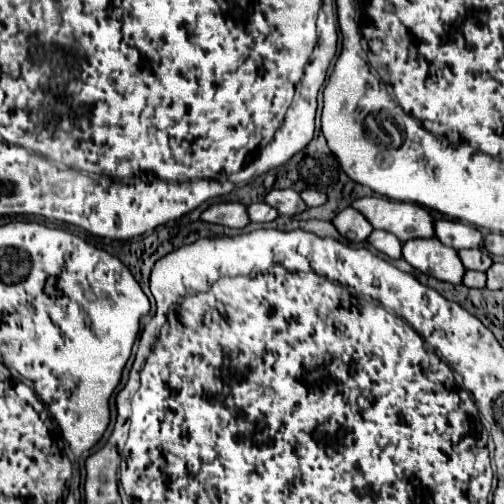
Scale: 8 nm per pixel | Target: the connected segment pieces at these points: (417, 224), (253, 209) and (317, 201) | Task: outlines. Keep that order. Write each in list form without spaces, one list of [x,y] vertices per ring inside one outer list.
[[[357,198],[351,204],[359,210],[373,228],[395,234],[401,242],[411,238],[431,238],[433,218],[429,212],[411,202],[393,202],[387,198]]]
[[[255,202],[247,206],[247,214],[251,222],[271,222],[277,216],[277,210],[265,202]]]
[[[303,190],[301,198],[307,206],[321,206],[325,202],[327,196],[323,196],[323,192],[315,192],[315,190]]]

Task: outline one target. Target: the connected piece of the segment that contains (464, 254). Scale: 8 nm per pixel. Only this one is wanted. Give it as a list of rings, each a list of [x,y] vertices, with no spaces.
[[[479,248],[459,250],[457,254],[459,254],[459,258],[463,260],[463,266],[465,266],[467,270],[479,270],[479,272],[485,272],[485,270],[493,264],[491,256],[489,256],[487,252],[483,252],[483,250],[479,250]]]

